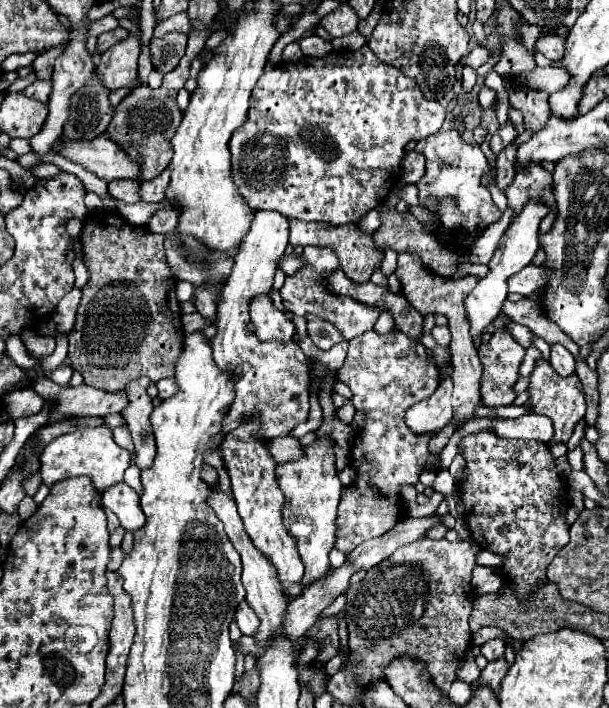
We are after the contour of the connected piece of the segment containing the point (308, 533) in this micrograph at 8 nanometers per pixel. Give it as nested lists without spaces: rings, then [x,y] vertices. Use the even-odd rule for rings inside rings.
[[[317,438],[311,446],[305,448],[303,458],[279,464],[277,478],[285,494],[283,522],[287,532],[295,538],[299,556],[305,564],[305,576],[301,580],[301,586],[309,586],[329,572],[329,552],[333,550],[337,540],[337,506],[341,500],[343,484],[339,482],[335,470],[333,440]]]

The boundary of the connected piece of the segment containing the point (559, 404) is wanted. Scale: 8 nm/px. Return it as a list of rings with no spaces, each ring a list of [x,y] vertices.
[[[537,360],[535,362],[535,368],[529,376],[529,398],[527,402],[523,404],[529,412],[535,412],[535,414],[543,414],[547,418],[553,420],[553,438],[547,442],[547,446],[553,446],[553,444],[565,444],[571,434],[573,434],[573,428],[577,426],[577,422],[585,416],[585,394],[583,394],[583,386],[577,378],[577,374],[571,374],[569,378],[561,378],[553,366],[545,360]]]

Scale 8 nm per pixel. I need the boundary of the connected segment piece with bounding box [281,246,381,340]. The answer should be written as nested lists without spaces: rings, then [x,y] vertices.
[[[305,246],[303,248],[303,260],[305,260],[305,266],[301,270],[297,270],[293,276],[287,276],[285,284],[281,288],[281,298],[283,298],[285,308],[289,312],[293,312],[295,316],[313,314],[313,316],[319,316],[319,318],[331,322],[345,340],[351,340],[355,336],[361,336],[361,334],[369,332],[375,326],[381,310],[377,310],[375,306],[363,306],[363,302],[357,302],[353,298],[333,294],[327,288],[329,274],[333,274],[335,268],[339,268],[337,252],[333,248],[329,248],[329,246],[325,246],[325,248],[321,248],[321,246]]]

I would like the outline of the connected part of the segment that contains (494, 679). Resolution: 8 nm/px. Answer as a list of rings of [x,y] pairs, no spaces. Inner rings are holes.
[[[497,658],[497,662],[489,662],[485,666],[485,670],[481,670],[481,676],[477,682],[473,682],[471,686],[483,686],[483,684],[489,684],[495,692],[499,692],[499,684],[503,680],[503,676],[507,674],[509,670],[509,664],[505,658]]]

